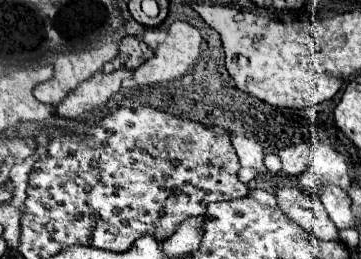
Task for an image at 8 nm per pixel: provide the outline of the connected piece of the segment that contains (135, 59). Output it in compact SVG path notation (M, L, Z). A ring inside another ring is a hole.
M125 36L119 44L119 54L117 58L111 62L111 64L117 64L117 66L111 66L113 70L117 68L127 68L127 70L133 70L137 68L141 62L145 62L149 56L153 56L153 50L137 36Z

